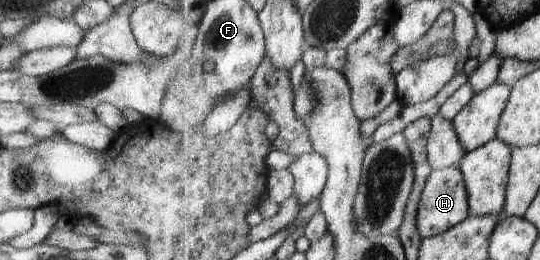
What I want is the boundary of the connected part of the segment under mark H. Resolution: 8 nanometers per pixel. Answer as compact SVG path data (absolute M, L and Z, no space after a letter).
M459 166L434 170L427 179L417 211L417 226L424 239L437 236L461 224L470 216L466 178Z

